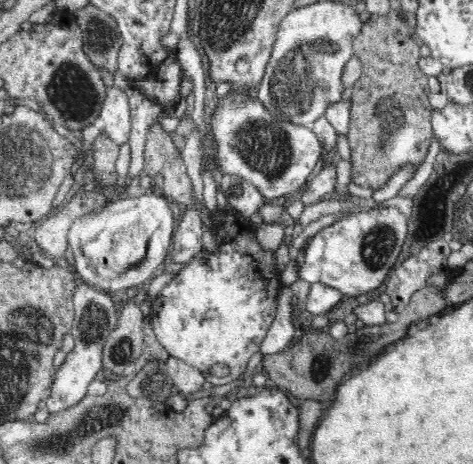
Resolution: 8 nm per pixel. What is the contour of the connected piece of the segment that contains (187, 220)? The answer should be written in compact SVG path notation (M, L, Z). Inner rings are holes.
M187 207L186 213L179 217L179 223L174 229L168 253L170 261L186 264L203 252L202 240L206 231L201 221L201 211Z

